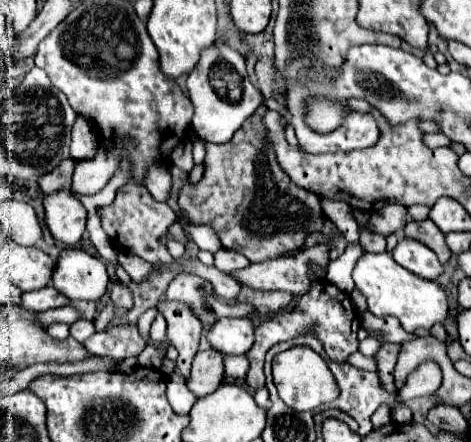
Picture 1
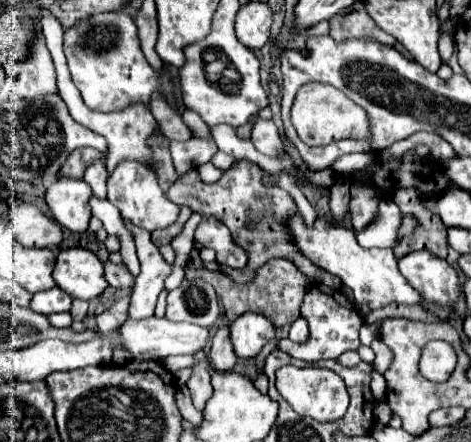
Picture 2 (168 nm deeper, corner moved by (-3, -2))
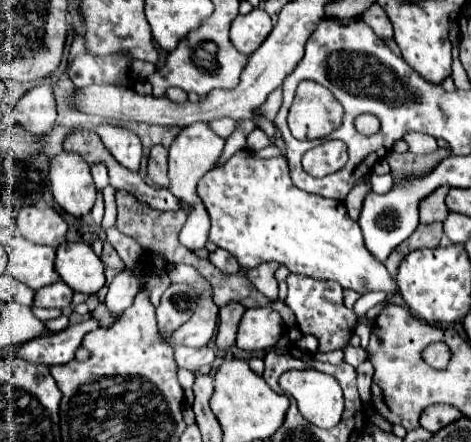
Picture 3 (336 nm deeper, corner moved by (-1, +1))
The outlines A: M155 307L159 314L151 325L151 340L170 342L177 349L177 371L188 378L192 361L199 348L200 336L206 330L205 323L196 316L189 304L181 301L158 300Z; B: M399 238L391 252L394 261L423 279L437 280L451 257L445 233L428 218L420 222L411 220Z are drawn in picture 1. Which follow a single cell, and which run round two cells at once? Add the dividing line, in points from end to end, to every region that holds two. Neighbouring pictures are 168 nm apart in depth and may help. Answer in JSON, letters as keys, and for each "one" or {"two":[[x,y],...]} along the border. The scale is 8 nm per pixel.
{"A":{"two":[[159,314],[166,321],[166,337],[168,341]]},"B":{"two":[[401,235],[423,242],[435,253],[443,266]]}}

